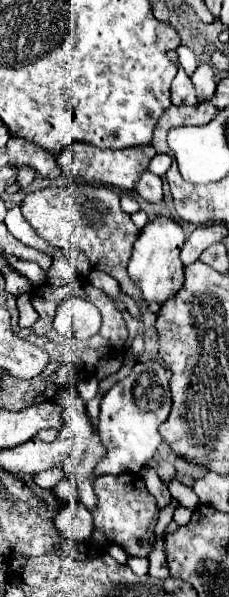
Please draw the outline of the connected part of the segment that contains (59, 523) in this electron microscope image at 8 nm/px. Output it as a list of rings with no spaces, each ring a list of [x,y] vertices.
[[[75,504],[57,514],[55,526],[57,526],[59,534],[65,536],[67,540],[83,542],[83,540],[91,538],[93,518],[91,518],[91,512],[83,504]]]

